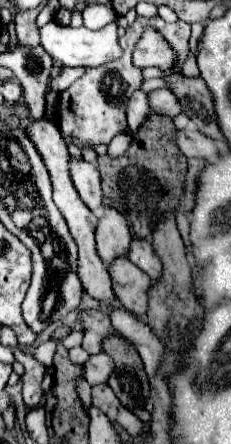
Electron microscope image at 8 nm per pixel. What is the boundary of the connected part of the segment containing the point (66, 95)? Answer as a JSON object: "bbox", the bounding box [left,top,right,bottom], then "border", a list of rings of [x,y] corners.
{"bbox":[57,16,191,148],"border":[[[160,16],[155,18],[137,18],[135,24],[131,24],[127,28],[127,34],[121,38],[121,46],[123,46],[123,56],[115,62],[97,66],[97,68],[87,68],[85,74],[73,82],[67,90],[63,90],[59,94],[59,102],[57,102],[57,126],[59,132],[63,136],[63,140],[67,144],[75,142],[75,146],[79,148],[93,148],[97,144],[109,144],[113,140],[115,134],[121,134],[123,130],[127,130],[127,120],[125,120],[125,104],[131,98],[135,90],[141,88],[143,84],[143,70],[137,68],[131,62],[131,54],[133,48],[137,44],[137,40],[143,36],[143,30],[150,26],[153,30],[159,30],[159,34],[163,36],[163,40],[167,40],[167,44],[171,46],[171,50],[177,56],[177,62],[183,64],[189,56],[189,36],[191,36],[191,26],[185,22],[177,22],[177,24],[167,24],[163,22]]]}

